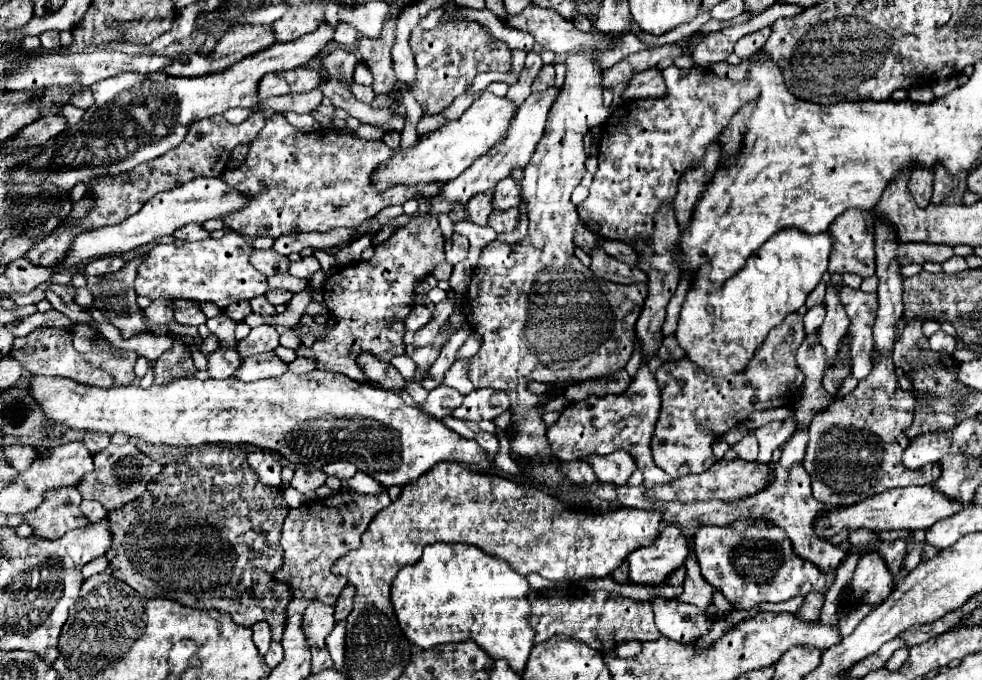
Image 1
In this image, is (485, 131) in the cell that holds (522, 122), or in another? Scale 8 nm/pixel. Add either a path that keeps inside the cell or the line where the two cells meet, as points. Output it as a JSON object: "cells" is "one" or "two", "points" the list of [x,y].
{"cells":"two","points":[[470,168],[478,158],[485,156],[485,153],[488,153],[496,144],[500,144],[501,141],[505,140],[512,118],[518,113],[519,105]]}

